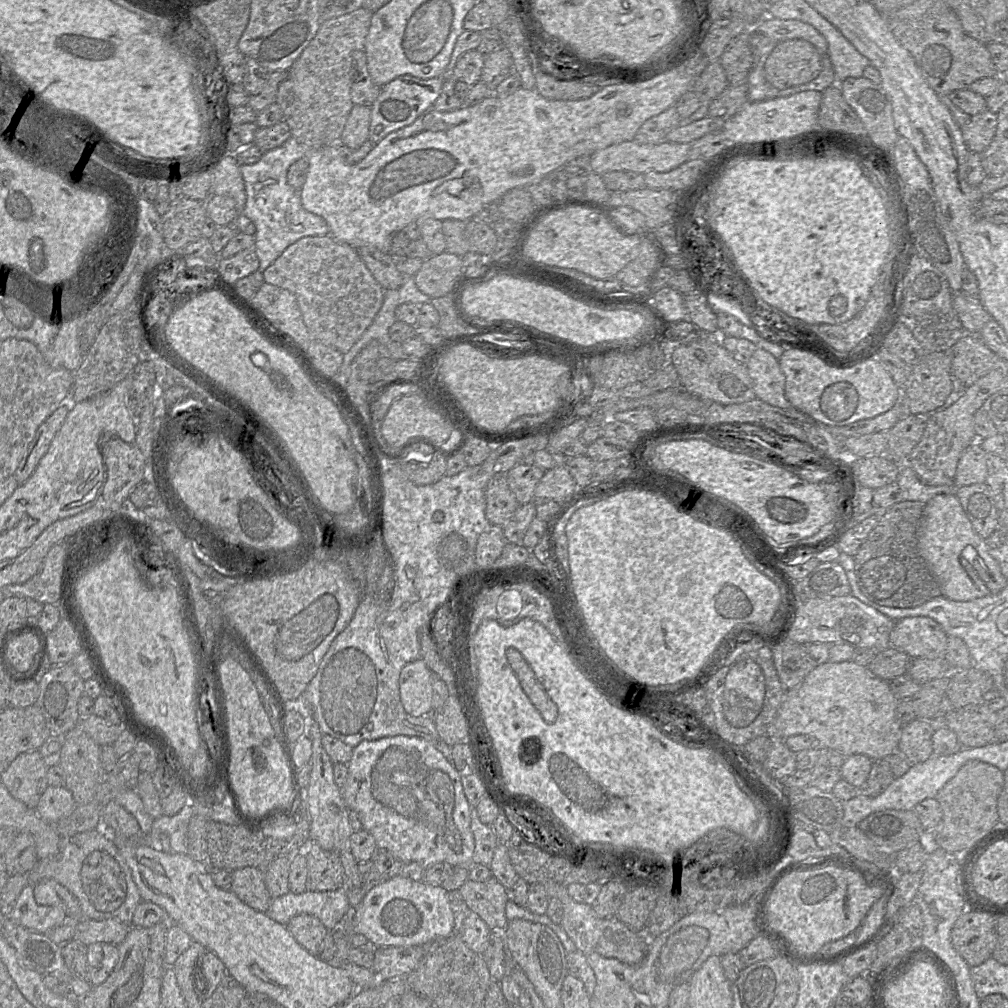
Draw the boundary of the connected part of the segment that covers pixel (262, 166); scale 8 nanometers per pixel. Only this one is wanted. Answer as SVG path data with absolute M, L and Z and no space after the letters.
M291 136L281 146L274 148L272 150L263 152L263 154L258 162L256 162L252 165L240 165L240 172L241 172L243 181L244 181L244 186L245 186L245 191L246 191L246 203L245 203L245 206L243 209L243 218L250 220L256 227L256 233L254 235L255 243L254 243L253 248L259 259L258 270L261 273L263 273L283 253L283 251L287 247L289 247L291 244L295 243L299 239L301 239L303 237L307 237L307 236L324 236L324 235L329 234L329 227L328 227L327 223L325 222L325 220L320 216L317 216L313 213L306 211L301 204L300 190L295 190L293 187L291 187L287 183L287 171L288 171L290 165L292 165L298 159L304 157L308 153L309 149L314 149L314 148L306 147L305 145L296 141L296 139Z

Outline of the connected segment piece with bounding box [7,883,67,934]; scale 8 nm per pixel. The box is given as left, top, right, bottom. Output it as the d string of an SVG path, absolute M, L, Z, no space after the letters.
M28 883L23 888L12 913L7 917L27 929L48 934L67 914L61 907L39 905L34 898L33 885Z

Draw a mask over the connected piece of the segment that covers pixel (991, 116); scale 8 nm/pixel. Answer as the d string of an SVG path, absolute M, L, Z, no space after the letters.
M989 110L970 117L967 124L960 127L969 151L981 153L992 141L997 126L997 114Z

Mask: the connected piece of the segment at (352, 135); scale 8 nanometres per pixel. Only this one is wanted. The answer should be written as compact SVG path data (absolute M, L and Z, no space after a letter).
M353 105L340 136L340 144L355 151L369 140L371 107Z

